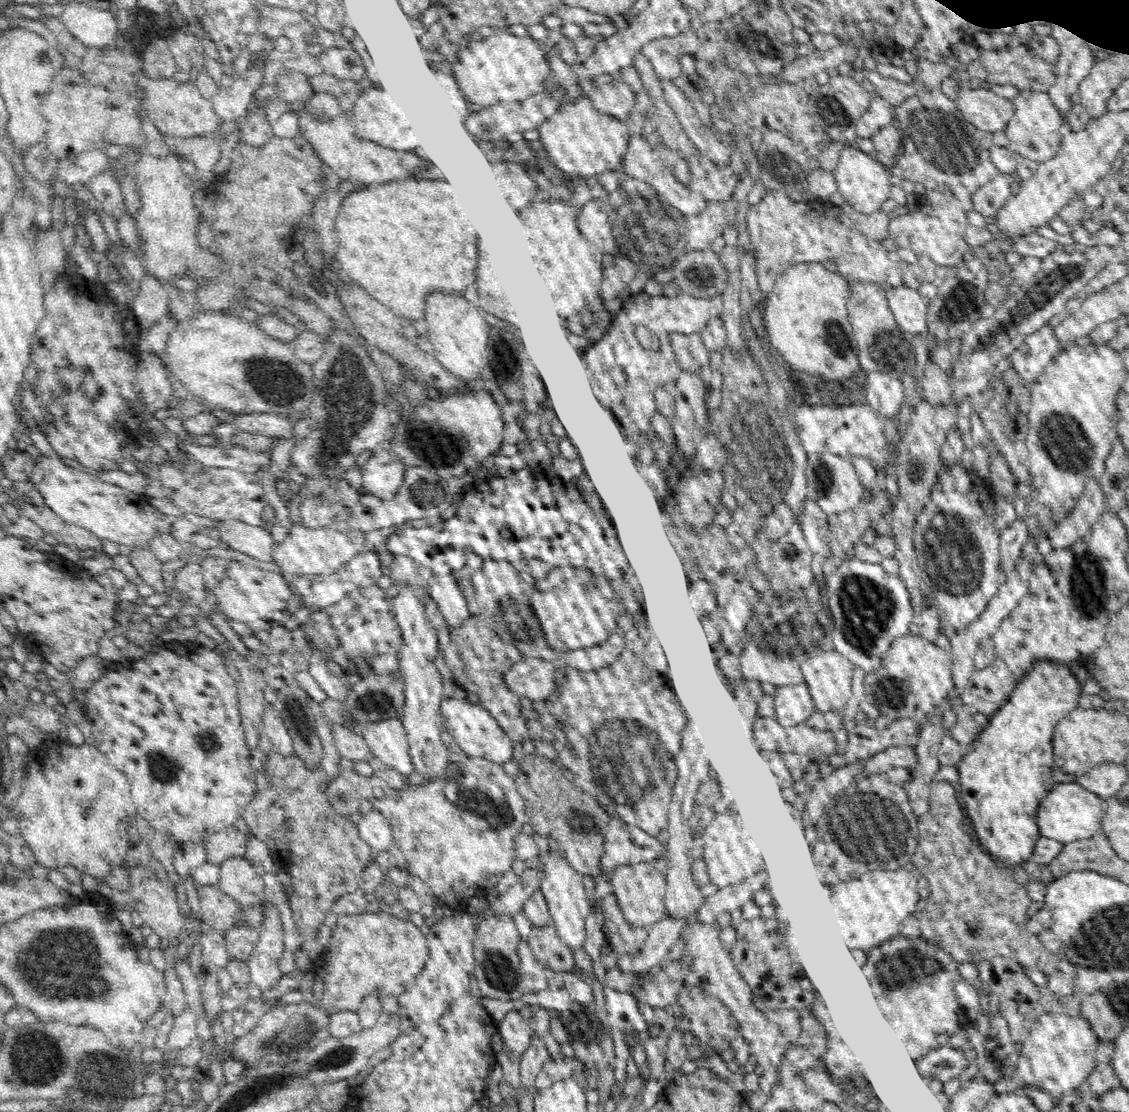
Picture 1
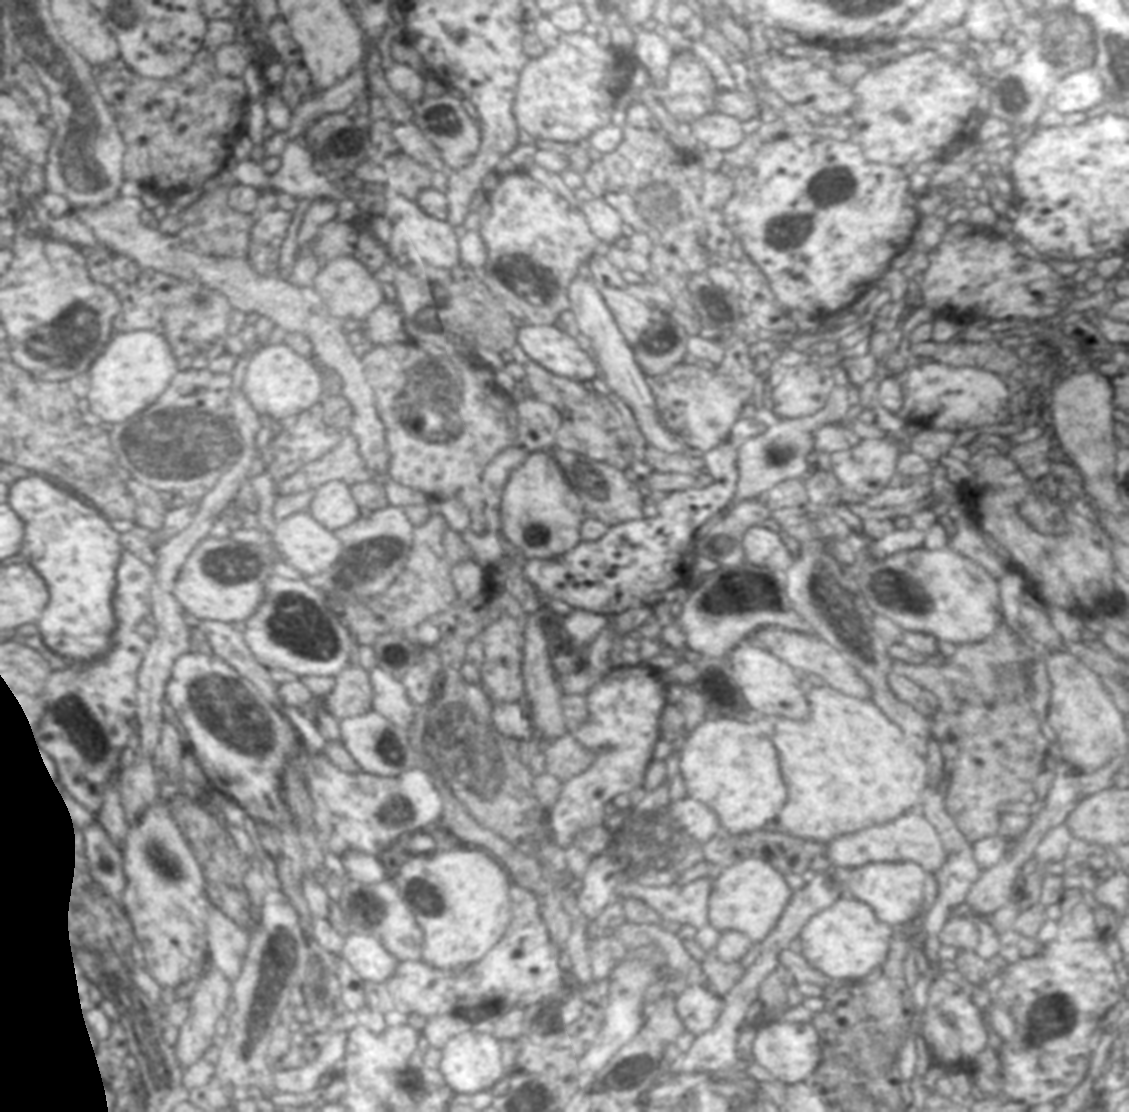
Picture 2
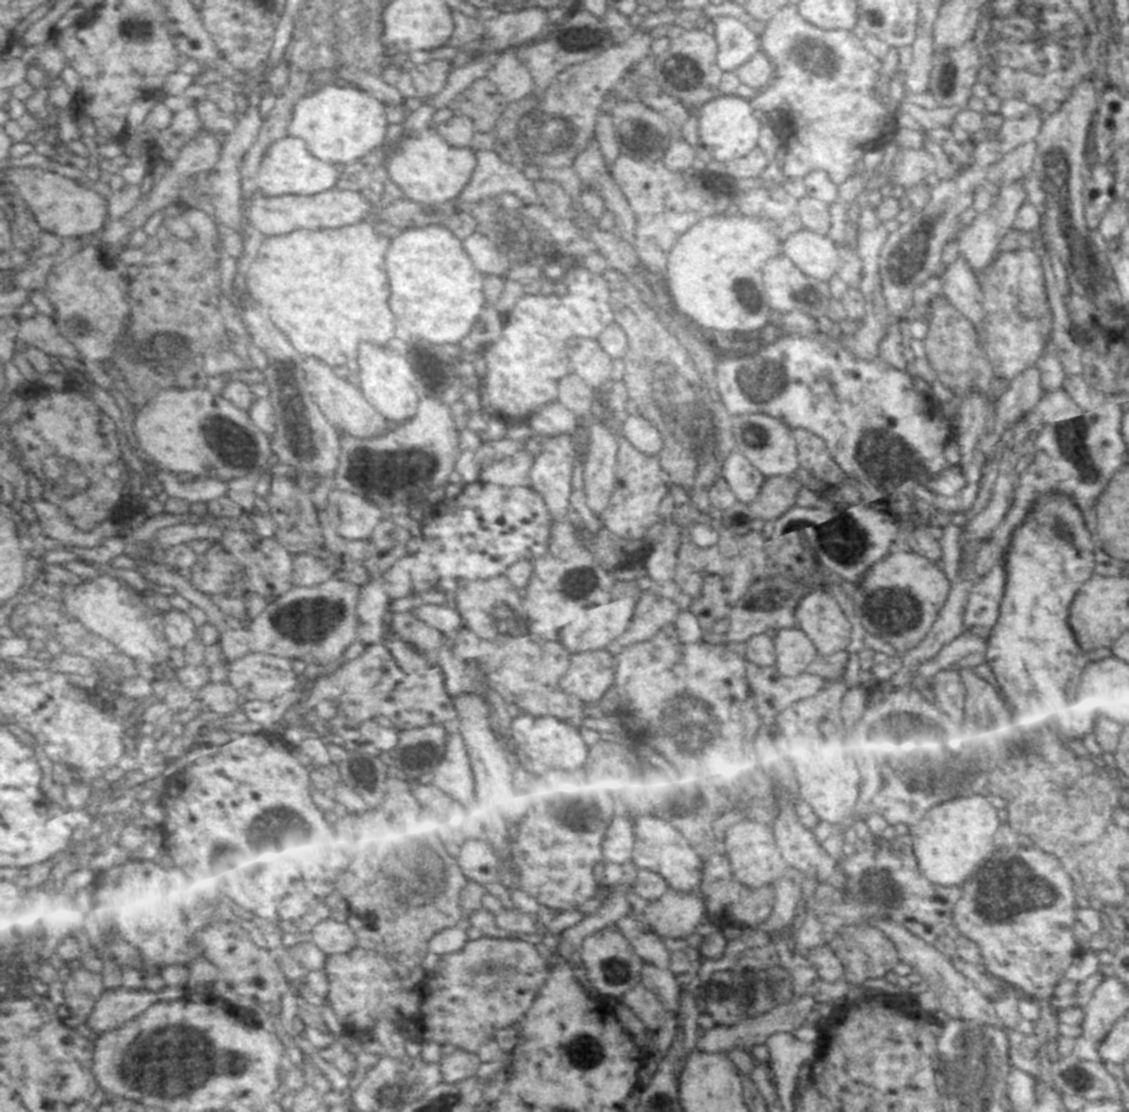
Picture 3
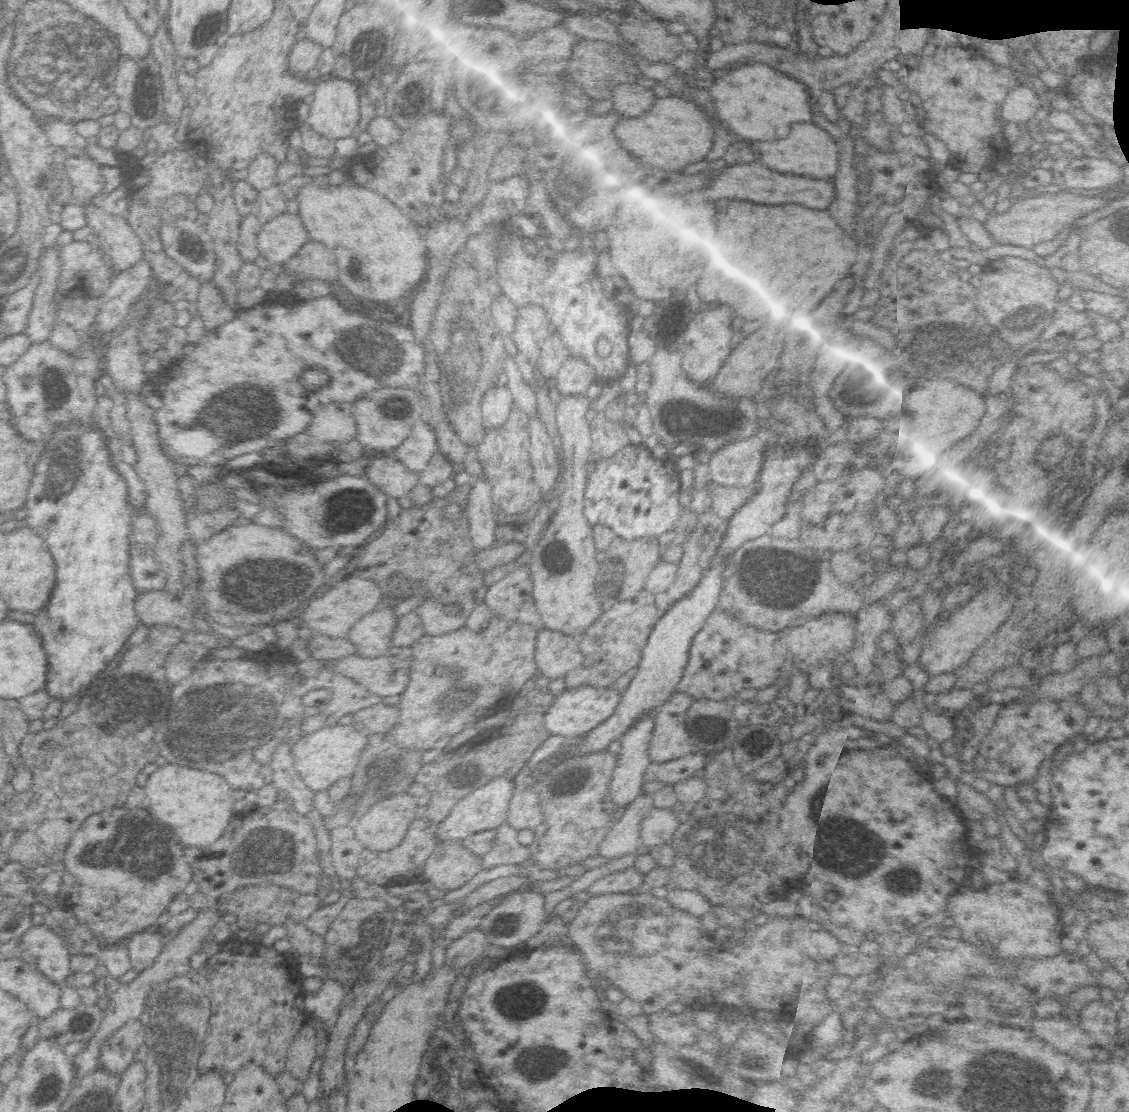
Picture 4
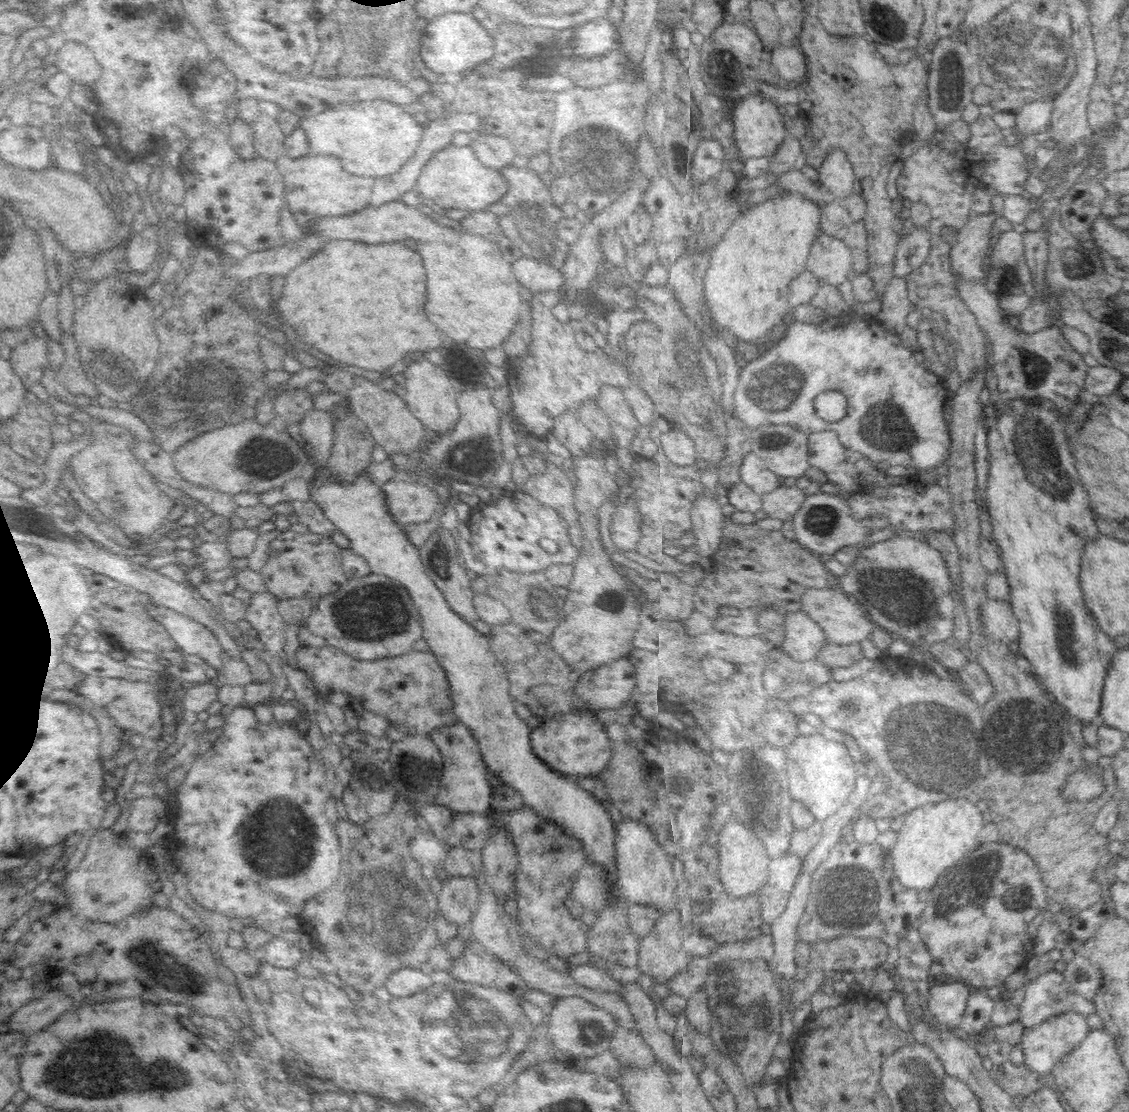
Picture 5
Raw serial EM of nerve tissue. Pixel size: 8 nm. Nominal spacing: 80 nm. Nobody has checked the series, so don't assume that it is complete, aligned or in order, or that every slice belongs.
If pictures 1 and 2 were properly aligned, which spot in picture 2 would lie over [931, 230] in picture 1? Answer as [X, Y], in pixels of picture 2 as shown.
[381, 1057]

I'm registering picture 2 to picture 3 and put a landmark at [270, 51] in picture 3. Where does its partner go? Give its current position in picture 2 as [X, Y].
[922, 1009]

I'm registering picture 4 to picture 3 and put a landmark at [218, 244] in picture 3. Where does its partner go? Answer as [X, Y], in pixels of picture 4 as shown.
[875, 220]

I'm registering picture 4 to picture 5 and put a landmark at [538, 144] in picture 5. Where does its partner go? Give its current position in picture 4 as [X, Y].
[586, 88]

